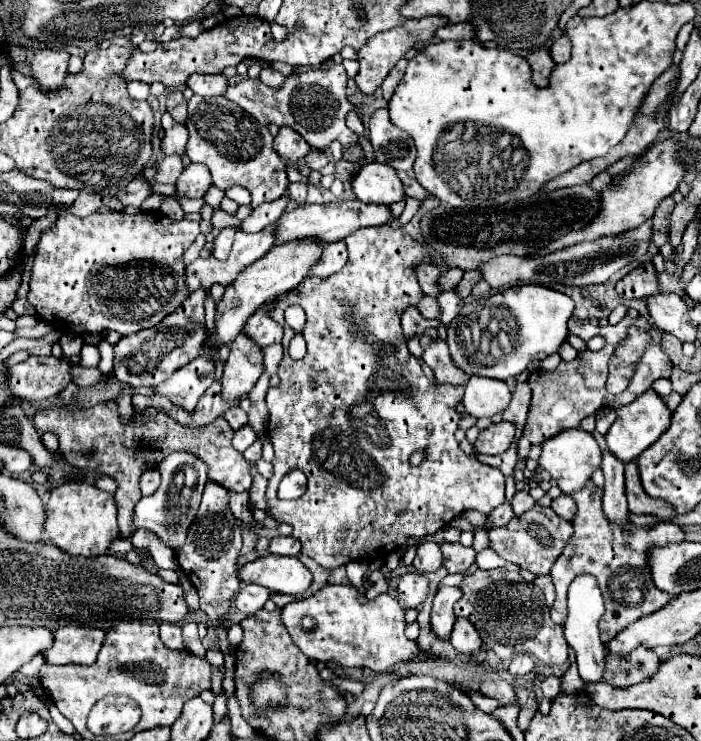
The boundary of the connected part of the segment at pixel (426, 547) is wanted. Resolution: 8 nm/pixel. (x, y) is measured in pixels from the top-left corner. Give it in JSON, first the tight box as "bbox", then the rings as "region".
{"bbox":[413,541,443,573],"region":[[[431,541],[421,543],[417,549],[417,557],[413,559],[413,567],[419,573],[427,573],[427,571],[437,571],[441,565],[443,565],[443,555],[439,551],[439,545]]]}

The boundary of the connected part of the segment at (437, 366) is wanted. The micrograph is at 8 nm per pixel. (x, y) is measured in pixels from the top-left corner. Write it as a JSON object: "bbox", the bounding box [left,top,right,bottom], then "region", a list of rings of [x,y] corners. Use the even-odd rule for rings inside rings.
{"bbox":[423,339,469,385],"region":[[[435,339],[425,351],[423,351],[423,361],[433,369],[435,373],[435,379],[439,383],[449,383],[449,385],[465,385],[469,381],[469,375],[455,367],[453,359],[451,359],[451,353],[449,353],[449,347],[441,341],[441,339]]]}

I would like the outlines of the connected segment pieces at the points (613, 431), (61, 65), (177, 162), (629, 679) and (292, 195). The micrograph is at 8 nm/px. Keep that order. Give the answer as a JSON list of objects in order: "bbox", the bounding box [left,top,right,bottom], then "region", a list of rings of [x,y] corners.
[{"bbox":[605,389,671,463],"region":[[[649,389],[641,397],[637,397],[633,403],[617,409],[617,419],[613,421],[613,425],[605,433],[607,449],[617,459],[621,459],[623,463],[633,461],[633,459],[637,459],[647,447],[651,447],[661,437],[661,433],[669,427],[669,423],[671,423],[671,411],[661,401],[661,397],[655,395],[655,391]]]},{"bbox":[31,49,71,89],"region":[[[43,49],[35,53],[31,61],[33,77],[41,83],[43,89],[61,87],[67,73],[69,57],[71,55],[67,51],[55,51],[55,49]]]},{"bbox":[155,153,183,183],"region":[[[173,153],[157,165],[155,179],[157,179],[157,183],[175,183],[177,177],[181,175],[181,171],[183,171],[183,161],[177,153]]]},{"bbox":[605,647,661,687],"region":[[[637,647],[633,655],[627,659],[615,657],[613,671],[605,673],[605,681],[615,687],[631,687],[635,683],[643,683],[651,679],[657,673],[659,665],[661,661],[651,649]]]},{"bbox":[287,183,307,206],"region":[[[290,183],[287,189],[287,195],[291,201],[301,206],[307,197],[307,185],[302,183]]]}]

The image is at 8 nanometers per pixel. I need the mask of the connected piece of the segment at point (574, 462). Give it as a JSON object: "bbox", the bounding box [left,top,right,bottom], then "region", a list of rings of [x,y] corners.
{"bbox":[539,429,603,495],"region":[[[567,429],[567,431],[555,435],[553,439],[549,439],[547,443],[543,443],[543,453],[539,457],[539,469],[549,471],[549,475],[557,481],[559,489],[565,495],[571,495],[585,487],[585,483],[591,479],[593,471],[599,469],[601,457],[603,457],[603,451],[591,433],[587,433],[583,429]]]}

